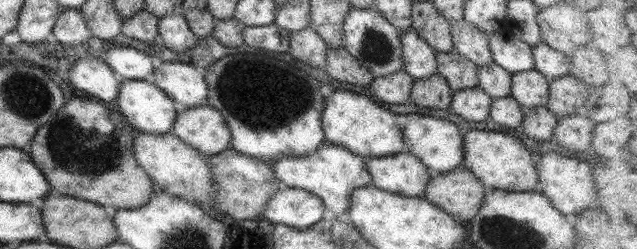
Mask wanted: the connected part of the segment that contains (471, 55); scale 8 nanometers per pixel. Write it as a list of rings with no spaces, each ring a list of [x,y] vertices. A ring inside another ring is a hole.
[[[463,18],[450,22],[453,50],[476,66],[492,61],[488,48],[488,35],[467,23]]]

